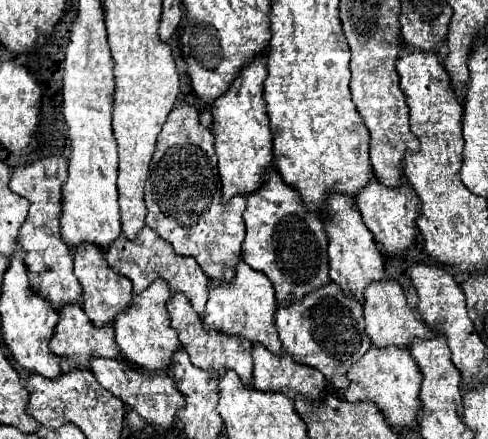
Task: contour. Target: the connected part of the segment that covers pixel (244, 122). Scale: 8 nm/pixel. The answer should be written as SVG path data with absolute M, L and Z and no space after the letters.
M265 54L255 56L253 62L237 74L227 92L215 98L213 106L209 106L215 154L219 158L221 190L225 192L225 200L235 194L253 192L265 180L265 170L273 164L273 138L263 102L263 80L267 78L265 62Z

